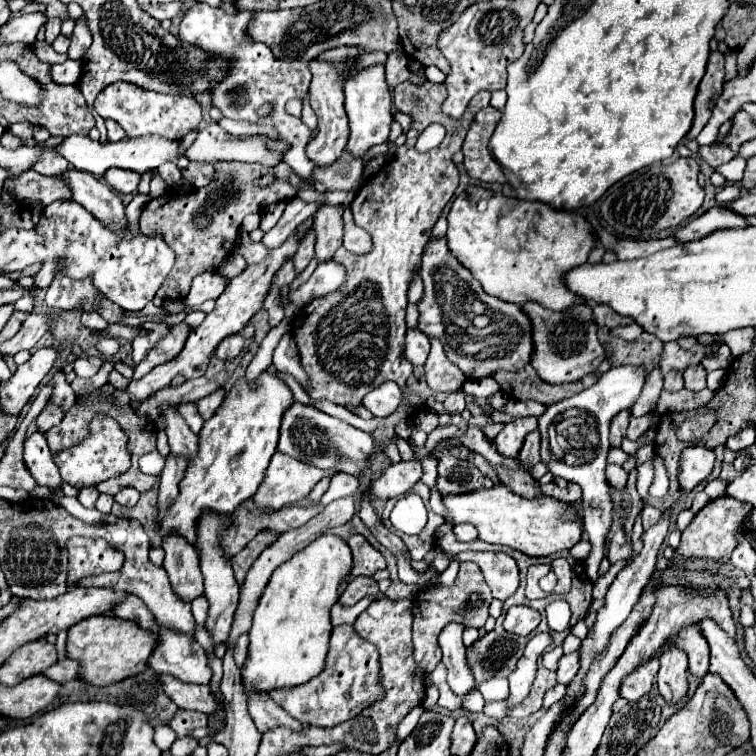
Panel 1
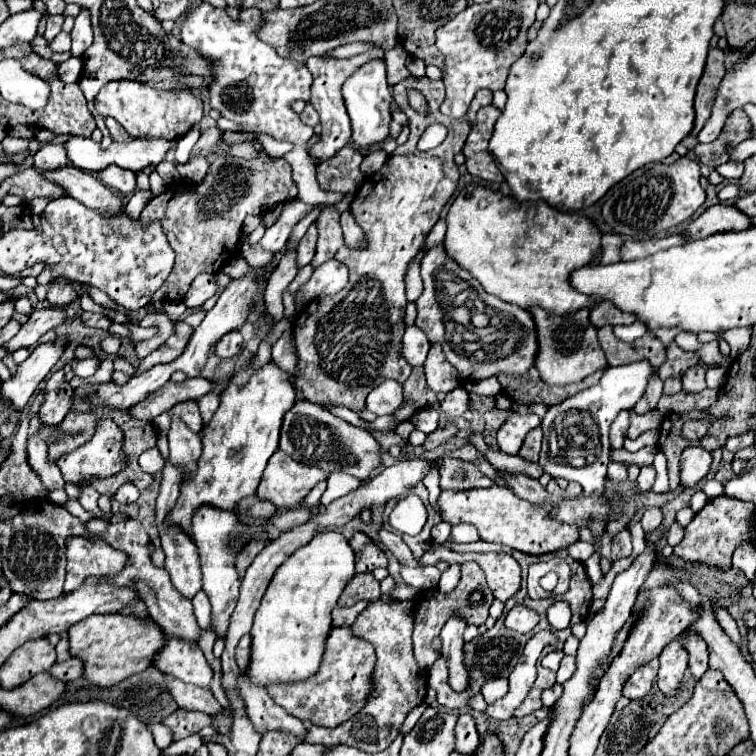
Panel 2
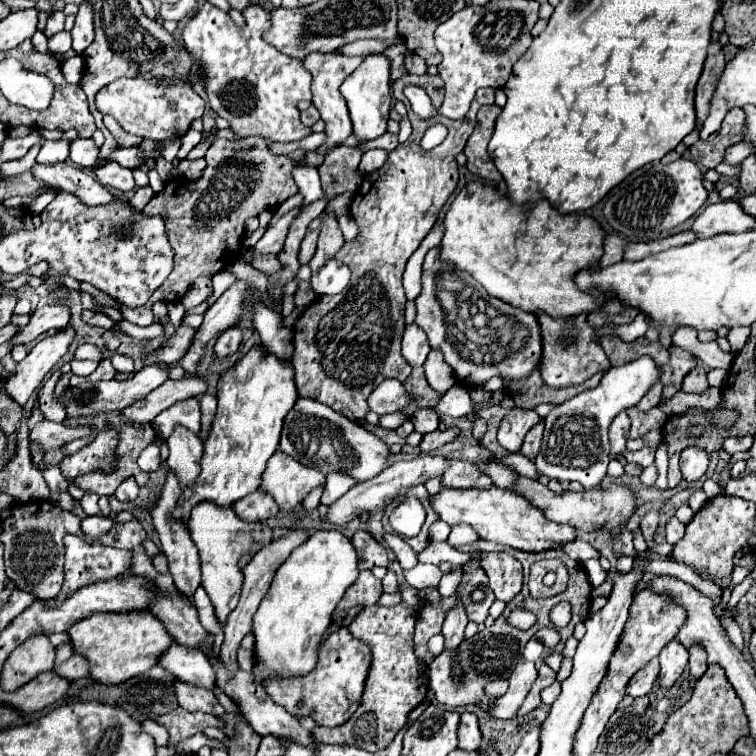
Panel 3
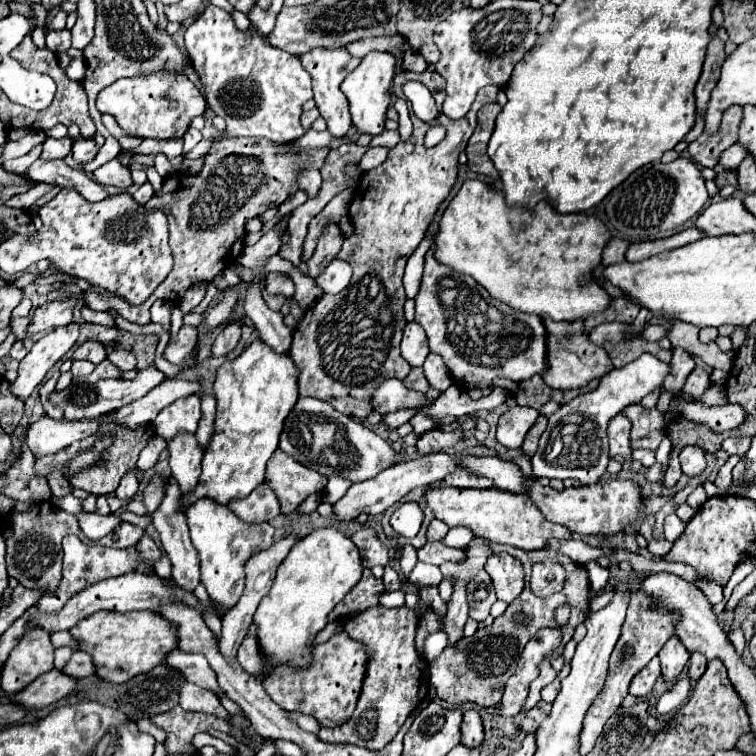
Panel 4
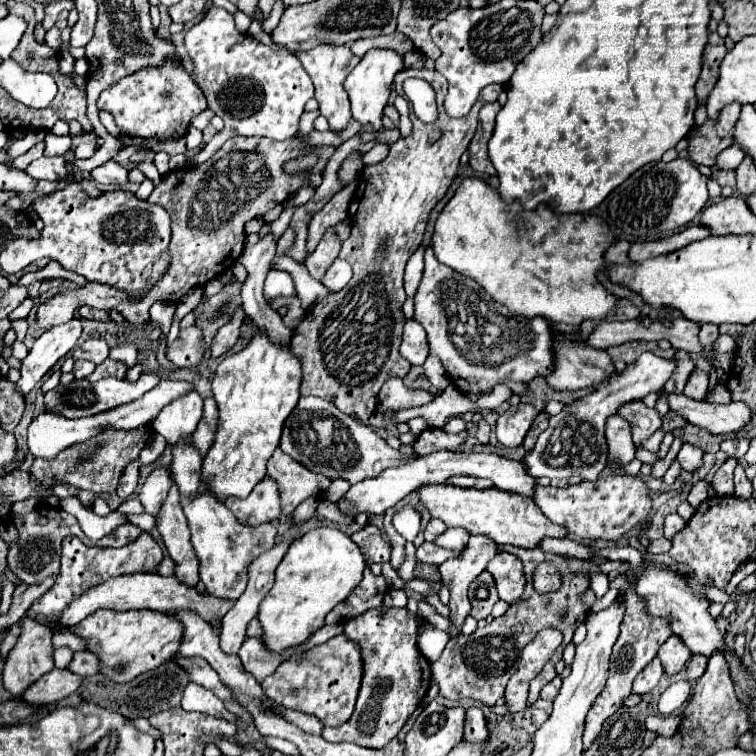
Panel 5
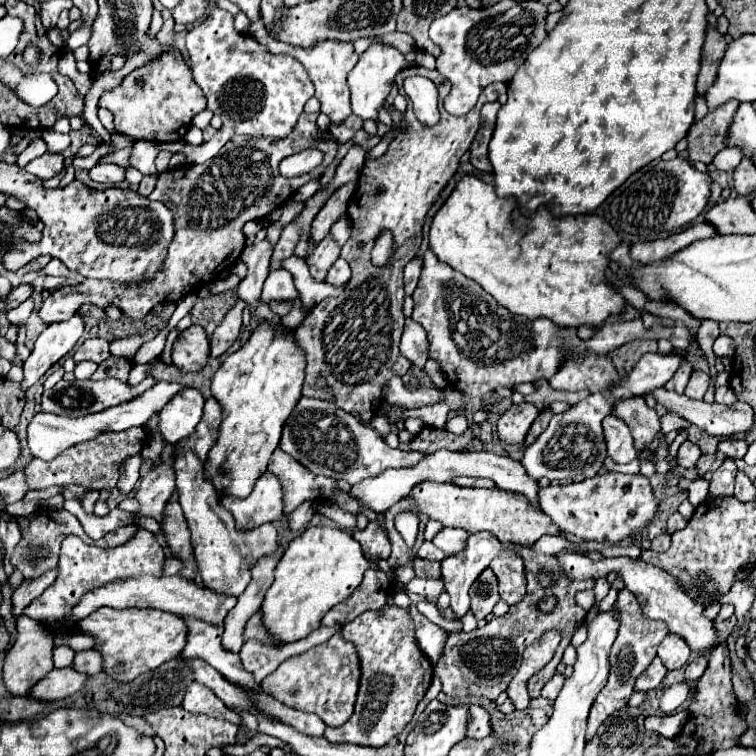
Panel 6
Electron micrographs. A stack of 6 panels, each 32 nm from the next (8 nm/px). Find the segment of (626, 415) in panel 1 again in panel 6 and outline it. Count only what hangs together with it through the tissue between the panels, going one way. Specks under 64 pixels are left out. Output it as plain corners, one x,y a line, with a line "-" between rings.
616,416
606,418
604,420
604,438
608,444
608,456
614,462
628,464
638,456
638,452
634,450
634,444
632,444
630,428
624,420
618,420

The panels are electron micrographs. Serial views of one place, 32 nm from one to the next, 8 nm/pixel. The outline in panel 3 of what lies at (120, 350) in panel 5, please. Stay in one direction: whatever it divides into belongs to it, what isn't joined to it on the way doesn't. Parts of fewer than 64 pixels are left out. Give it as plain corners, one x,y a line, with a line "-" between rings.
112,354
110,356
110,360
112,360
112,364
114,364
114,368
118,370
118,372
126,372
126,374
132,374
134,372
134,362
132,362
132,358
128,358
128,356
122,356
122,354

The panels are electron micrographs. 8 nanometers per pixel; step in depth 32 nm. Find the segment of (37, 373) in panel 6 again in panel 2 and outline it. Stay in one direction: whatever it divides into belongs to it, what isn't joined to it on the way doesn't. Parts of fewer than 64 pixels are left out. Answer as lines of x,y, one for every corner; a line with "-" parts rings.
66,340
38,344
36,350
30,354
30,358
18,366
16,374
8,382
2,382
2,396
6,398
6,404
10,408
22,410
28,404
38,384
46,378
56,360
62,356
64,346

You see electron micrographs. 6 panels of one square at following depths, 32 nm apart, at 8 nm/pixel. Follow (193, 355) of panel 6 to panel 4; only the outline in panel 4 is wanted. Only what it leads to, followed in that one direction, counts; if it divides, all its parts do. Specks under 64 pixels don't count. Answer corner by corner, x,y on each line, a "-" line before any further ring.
182,326
178,334
170,338
164,350
164,358
170,360
172,364
184,366
184,362
190,358
192,350
196,348
196,342
198,342
198,330
194,326

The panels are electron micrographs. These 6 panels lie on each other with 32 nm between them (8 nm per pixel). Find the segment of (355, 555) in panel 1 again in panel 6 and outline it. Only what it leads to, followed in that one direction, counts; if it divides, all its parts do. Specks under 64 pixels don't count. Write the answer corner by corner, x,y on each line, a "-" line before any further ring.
370,522
364,530
356,530
354,540
362,546
362,552
368,560
378,562
390,556
390,540
386,530
378,522

